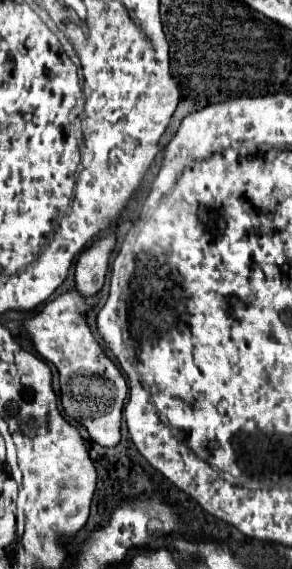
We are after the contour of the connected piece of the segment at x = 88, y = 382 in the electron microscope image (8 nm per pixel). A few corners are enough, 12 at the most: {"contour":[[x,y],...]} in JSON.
{"contour":[[76,290],[26,322],[60,372],[66,418],[120,442],[128,384],[84,320]]}

